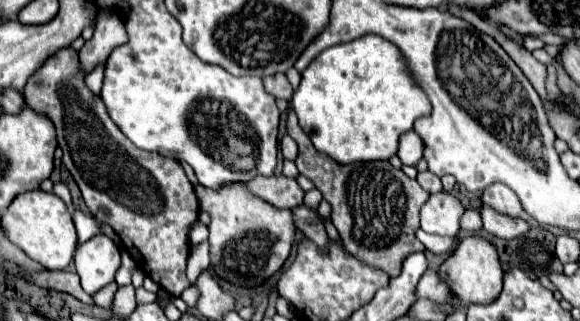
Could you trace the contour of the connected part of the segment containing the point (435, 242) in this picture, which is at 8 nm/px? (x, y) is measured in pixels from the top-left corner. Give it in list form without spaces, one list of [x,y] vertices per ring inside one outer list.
[[[418,230],[416,236],[426,246],[426,250],[430,250],[434,254],[444,254],[444,252],[448,252],[448,250],[452,250],[456,246],[454,236],[438,236],[438,234],[428,234],[424,230]]]

